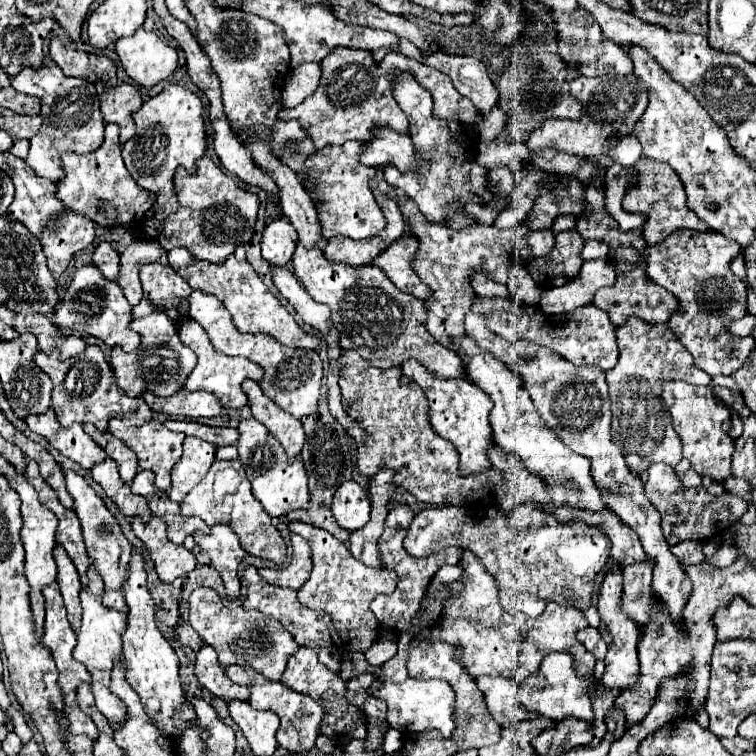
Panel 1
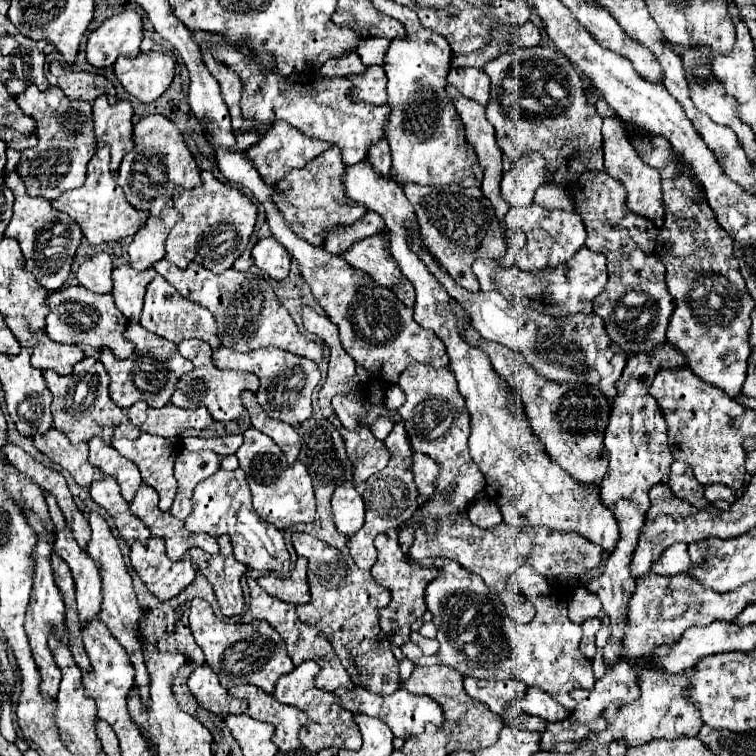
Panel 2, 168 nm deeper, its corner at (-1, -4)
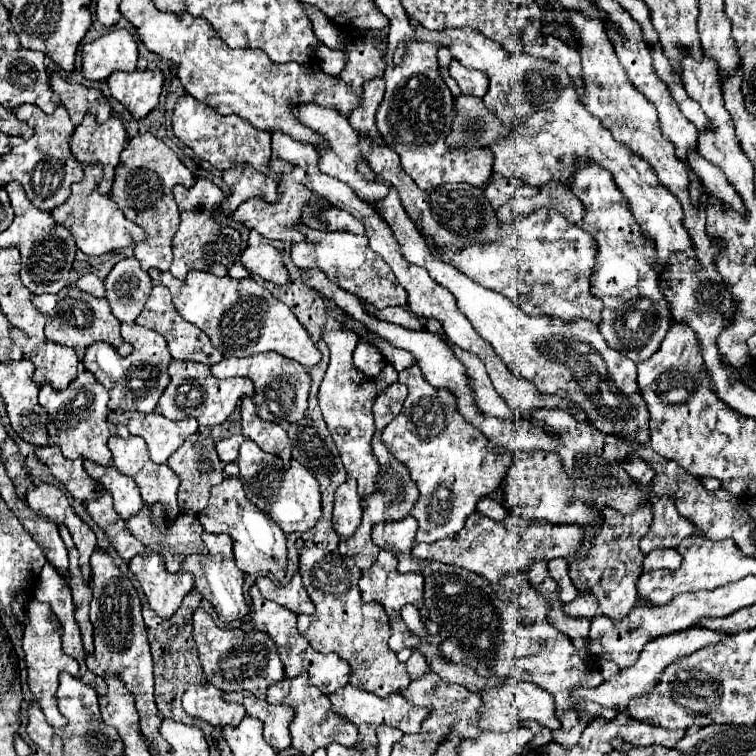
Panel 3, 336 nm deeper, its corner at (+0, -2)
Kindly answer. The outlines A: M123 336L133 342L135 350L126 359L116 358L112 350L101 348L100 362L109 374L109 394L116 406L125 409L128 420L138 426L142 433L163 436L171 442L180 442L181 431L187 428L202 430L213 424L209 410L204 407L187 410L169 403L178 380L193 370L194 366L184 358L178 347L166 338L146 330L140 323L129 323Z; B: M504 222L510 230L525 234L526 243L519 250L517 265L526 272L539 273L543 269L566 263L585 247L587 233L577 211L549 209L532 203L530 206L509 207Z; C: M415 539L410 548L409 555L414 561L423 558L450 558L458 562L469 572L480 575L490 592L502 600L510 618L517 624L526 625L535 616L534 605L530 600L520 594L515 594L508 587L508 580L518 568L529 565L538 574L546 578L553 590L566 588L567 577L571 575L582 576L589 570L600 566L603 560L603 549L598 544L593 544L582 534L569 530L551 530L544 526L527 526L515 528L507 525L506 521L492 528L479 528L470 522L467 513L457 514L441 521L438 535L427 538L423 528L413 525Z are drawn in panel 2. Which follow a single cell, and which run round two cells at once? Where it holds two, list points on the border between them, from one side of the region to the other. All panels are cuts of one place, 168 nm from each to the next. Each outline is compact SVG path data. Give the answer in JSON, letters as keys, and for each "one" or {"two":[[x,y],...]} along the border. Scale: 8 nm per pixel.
{"A":{"two":[[168,403],[160,407],[151,407],[141,400],[135,401],[125,409]]},"B":"one","C":"one"}

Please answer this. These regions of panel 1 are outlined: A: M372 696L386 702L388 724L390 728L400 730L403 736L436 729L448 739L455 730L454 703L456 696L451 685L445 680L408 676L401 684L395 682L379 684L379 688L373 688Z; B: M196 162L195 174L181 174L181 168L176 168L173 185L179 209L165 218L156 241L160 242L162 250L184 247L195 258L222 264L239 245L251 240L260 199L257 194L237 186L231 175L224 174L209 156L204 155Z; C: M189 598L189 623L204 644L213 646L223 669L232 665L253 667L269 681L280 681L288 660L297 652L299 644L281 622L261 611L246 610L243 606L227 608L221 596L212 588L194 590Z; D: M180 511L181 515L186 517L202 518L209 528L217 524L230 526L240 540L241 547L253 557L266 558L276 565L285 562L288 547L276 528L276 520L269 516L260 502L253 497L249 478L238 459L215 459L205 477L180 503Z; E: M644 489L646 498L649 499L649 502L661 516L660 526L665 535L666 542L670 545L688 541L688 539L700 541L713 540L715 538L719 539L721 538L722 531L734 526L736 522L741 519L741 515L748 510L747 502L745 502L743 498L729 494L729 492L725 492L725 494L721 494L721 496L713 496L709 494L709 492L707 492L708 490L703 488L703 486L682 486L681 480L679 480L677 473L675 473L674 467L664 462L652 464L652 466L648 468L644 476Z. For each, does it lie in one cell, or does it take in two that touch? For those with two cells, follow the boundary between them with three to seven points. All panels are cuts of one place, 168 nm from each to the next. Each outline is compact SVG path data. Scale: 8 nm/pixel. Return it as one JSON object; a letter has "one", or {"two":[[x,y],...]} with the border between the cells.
{"A":"one","B":"one","C":"one","D":"one","E":"one"}

